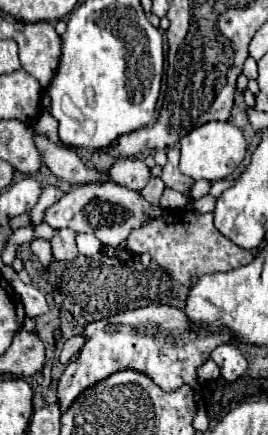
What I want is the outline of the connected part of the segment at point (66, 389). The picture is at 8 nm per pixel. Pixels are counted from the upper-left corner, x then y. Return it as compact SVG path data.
M149 305L89 323L85 327L85 337L87 343L79 355L69 361L57 383L57 403L61 405L61 413L65 413L87 387L121 369L143 371L165 391L173 391L183 383L197 389L197 367L209 359L217 345L233 341L227 331L207 335L203 329L197 329L197 333L189 333L183 311L167 305Z

